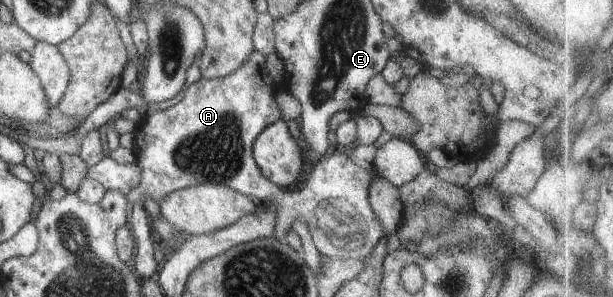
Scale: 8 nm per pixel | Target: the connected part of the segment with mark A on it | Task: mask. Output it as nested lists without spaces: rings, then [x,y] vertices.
[[[257,50],[234,72],[216,80],[202,78],[188,87],[182,100],[166,111],[152,112],[141,119],[139,129],[134,133],[133,153],[136,164],[141,169],[138,187],[126,194],[130,204],[144,203],[147,197],[160,201],[165,195],[188,186],[213,183],[222,184],[230,189],[250,196],[258,204],[276,208],[274,238],[280,241],[291,229],[295,221],[304,222],[312,234],[314,245],[326,258],[360,260],[364,263],[373,252],[374,246],[386,237],[380,218],[374,213],[369,202],[369,187],[375,175],[354,165],[351,157],[344,154],[344,149],[333,148],[325,160],[320,160],[312,170],[302,189],[287,191],[280,189],[260,171],[253,156],[253,143],[256,137],[270,124],[281,119],[281,113],[275,100],[277,86],[264,81],[264,62],[266,57]]]

